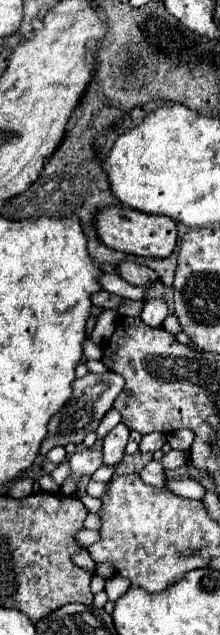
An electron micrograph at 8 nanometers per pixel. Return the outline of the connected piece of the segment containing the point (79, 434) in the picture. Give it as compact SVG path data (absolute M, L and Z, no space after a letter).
M104 371L104 373L92 373L92 375L86 375L82 379L76 379L72 383L72 397L64 403L64 407L50 419L48 423L48 437L46 441L42 443L42 449L40 453L46 455L52 447L56 445L62 445L66 447L68 443L76 443L80 445L82 439L90 433L90 431L96 431L102 417L112 409L112 403L114 399L120 395L124 387L124 379L120 375L116 375L114 371Z

